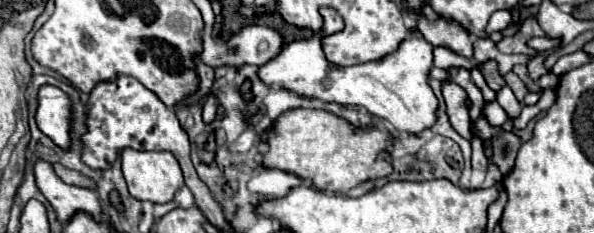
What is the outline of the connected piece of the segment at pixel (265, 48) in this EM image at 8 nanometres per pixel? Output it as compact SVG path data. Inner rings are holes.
M245 27L237 35L233 35L229 41L213 41L211 35L205 33L201 61L211 67L221 67L221 65L241 67L245 63L265 65L265 61L271 61L273 57L277 57L281 49L283 49L283 37L279 33L265 33L265 27Z

